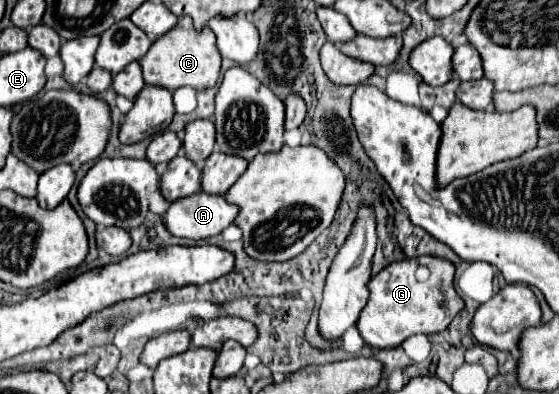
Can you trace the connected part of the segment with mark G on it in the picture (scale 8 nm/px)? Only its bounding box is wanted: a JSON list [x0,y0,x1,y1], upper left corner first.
[359,254,465,348]

